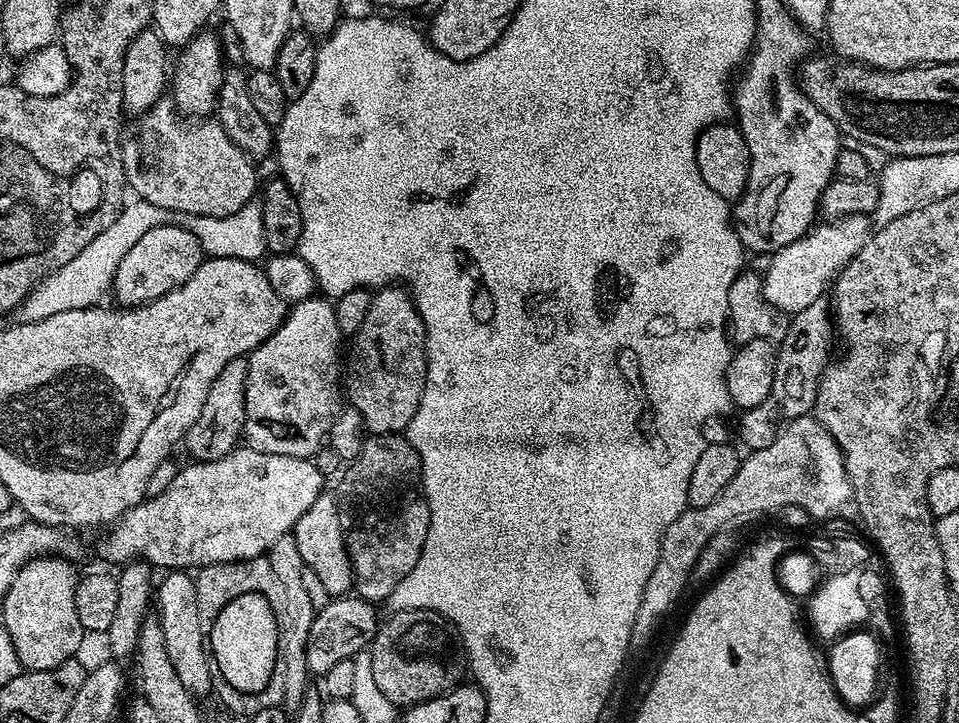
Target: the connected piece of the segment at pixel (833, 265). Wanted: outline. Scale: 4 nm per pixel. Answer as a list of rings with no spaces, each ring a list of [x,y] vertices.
[[[867,215],[843,216],[841,220],[817,223],[802,238],[790,242],[790,246],[782,246],[771,253],[770,268],[762,274],[766,302],[780,312],[795,314],[821,299],[840,271],[856,257],[872,235],[874,224],[868,220],[871,219]]]

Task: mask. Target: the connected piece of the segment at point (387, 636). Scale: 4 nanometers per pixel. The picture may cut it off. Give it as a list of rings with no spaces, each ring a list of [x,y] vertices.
[[[406,610],[394,612],[387,617],[389,620],[379,625],[376,637],[370,645],[373,658],[374,681],[393,704],[411,706],[418,702],[426,702],[430,698],[438,698],[444,692],[451,692],[466,676],[466,657],[462,641],[456,635],[449,620],[430,610]]]

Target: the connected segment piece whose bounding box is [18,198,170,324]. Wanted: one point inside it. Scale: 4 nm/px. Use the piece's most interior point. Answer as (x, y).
(84, 280)

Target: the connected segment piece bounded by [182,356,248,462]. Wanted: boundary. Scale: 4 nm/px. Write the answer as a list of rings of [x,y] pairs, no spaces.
[[[239,356],[234,358],[234,362],[226,362],[222,374],[218,374],[218,378],[214,378],[214,386],[210,386],[210,394],[206,394],[206,402],[202,402],[202,414],[198,414],[198,422],[194,422],[194,426],[190,426],[188,435],[182,441],[183,447],[188,447],[188,452],[192,455],[189,457],[193,461],[217,460],[226,454],[230,454],[241,443],[244,430],[242,413],[244,410],[244,387],[246,386],[247,369],[247,359]]]

